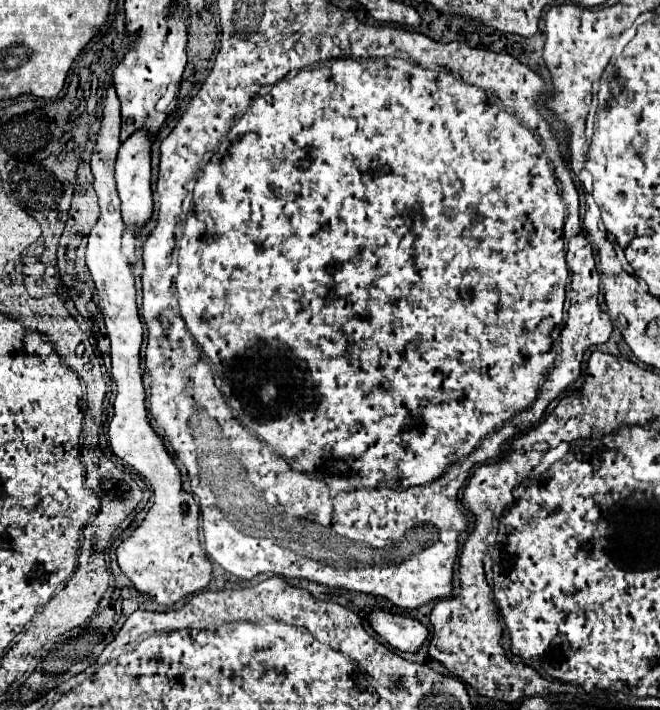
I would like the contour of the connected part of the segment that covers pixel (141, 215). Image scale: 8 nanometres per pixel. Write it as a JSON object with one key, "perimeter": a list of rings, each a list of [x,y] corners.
{"perimeter":[[[137,131],[137,135],[131,135],[127,139],[117,155],[115,161],[115,181],[117,181],[117,193],[121,199],[121,217],[125,223],[125,229],[141,229],[153,215],[153,197],[151,197],[151,135],[145,135],[145,131]]]}

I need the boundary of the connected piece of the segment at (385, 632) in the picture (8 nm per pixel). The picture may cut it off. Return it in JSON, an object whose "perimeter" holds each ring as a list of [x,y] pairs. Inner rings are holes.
{"perimeter":[[[373,611],[369,615],[369,625],[391,647],[395,647],[399,651],[409,651],[409,653],[417,651],[429,635],[427,627],[421,625],[417,619],[393,615],[393,613],[385,613],[385,611]]]}

